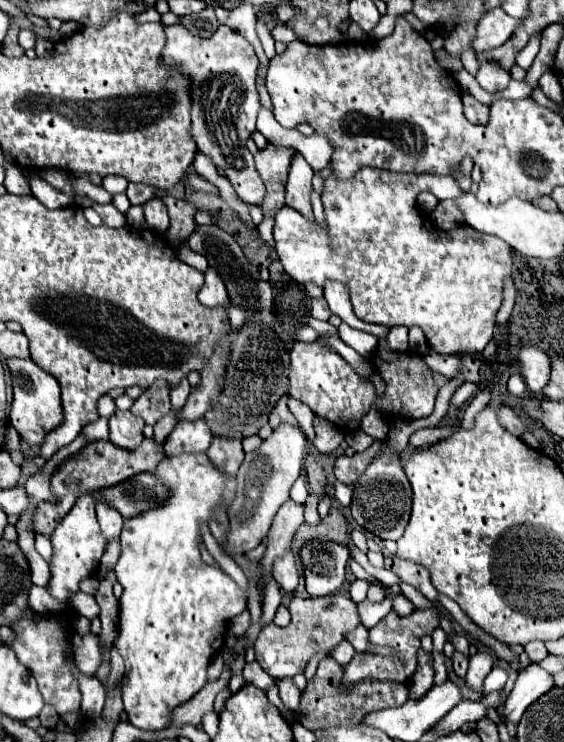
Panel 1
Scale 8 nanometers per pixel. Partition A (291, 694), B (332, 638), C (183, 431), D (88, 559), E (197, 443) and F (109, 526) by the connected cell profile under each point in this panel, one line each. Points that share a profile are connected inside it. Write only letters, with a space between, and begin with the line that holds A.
A
B
C E
D
F

